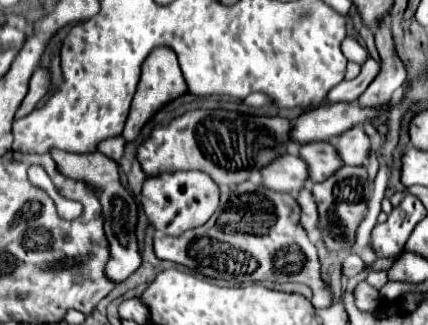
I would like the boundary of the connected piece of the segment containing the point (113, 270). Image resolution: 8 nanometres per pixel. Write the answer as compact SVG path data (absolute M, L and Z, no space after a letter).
M50 151L58 171L62 171L62 175L76 179L76 181L84 181L88 187L94 189L94 193L98 195L102 209L104 209L104 233L108 237L110 243L110 259L104 267L106 277L112 283L122 283L126 277L130 277L130 273L136 271L136 267L140 265L140 253L138 253L138 241L134 235L134 227L136 227L136 201L132 199L132 193L128 189L122 187L118 165L116 161L112 161L110 157L94 151L94 153L68 153L68 151Z

